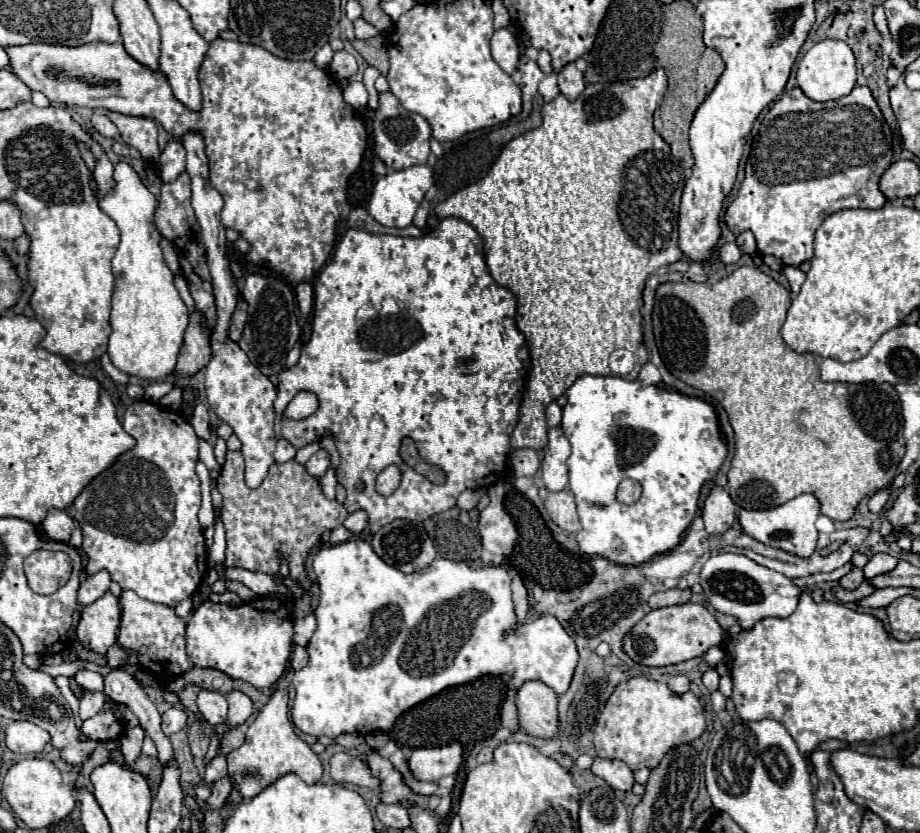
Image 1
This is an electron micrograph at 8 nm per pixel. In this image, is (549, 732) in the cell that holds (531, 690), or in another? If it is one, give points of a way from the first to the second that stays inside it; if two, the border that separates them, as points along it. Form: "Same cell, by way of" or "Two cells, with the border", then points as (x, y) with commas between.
Same cell, by way of (545, 727)

